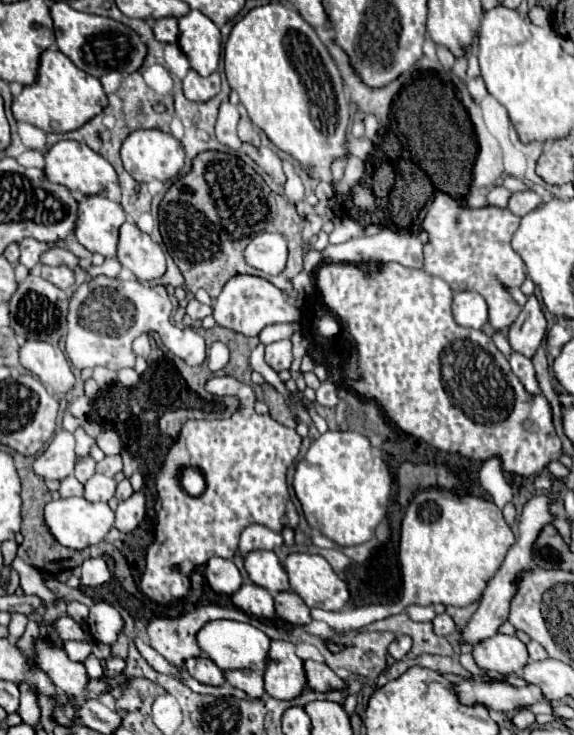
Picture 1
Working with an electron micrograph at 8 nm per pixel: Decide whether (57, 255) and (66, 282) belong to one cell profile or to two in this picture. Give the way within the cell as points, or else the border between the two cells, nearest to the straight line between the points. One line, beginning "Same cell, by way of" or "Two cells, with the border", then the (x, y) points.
Two cells, with the border (39, 266), (64, 265), (68, 266), (68, 268), (71, 268), (75, 271)

